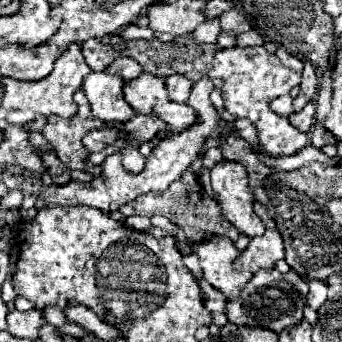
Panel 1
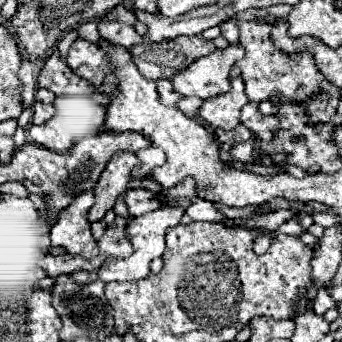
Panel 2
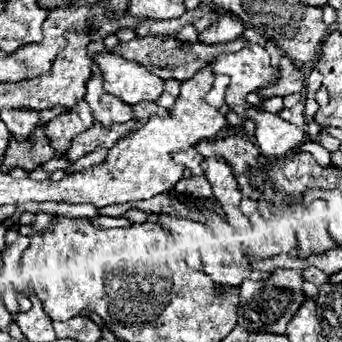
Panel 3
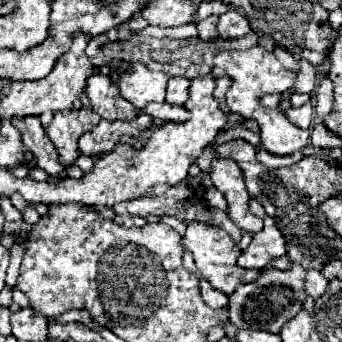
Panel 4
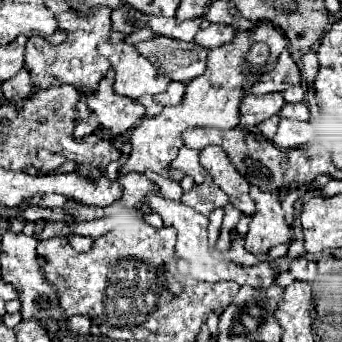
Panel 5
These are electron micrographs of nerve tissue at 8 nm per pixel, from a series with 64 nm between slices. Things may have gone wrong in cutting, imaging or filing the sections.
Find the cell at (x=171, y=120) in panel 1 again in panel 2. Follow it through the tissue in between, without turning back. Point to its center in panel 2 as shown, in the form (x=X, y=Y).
(x=190, y=106)

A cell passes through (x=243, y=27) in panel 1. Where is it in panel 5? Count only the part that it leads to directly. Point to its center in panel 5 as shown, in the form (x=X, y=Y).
(x=214, y=36)

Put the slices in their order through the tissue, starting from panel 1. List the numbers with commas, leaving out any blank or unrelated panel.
1, 4, 3, 2, 5

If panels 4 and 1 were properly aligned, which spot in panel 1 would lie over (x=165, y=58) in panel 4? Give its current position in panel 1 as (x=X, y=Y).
(x=165, y=58)

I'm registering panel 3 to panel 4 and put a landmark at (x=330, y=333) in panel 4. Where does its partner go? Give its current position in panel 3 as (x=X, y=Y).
(x=336, y=332)

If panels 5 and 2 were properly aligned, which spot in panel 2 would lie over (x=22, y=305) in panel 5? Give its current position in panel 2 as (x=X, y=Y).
(x=319, y=305)

